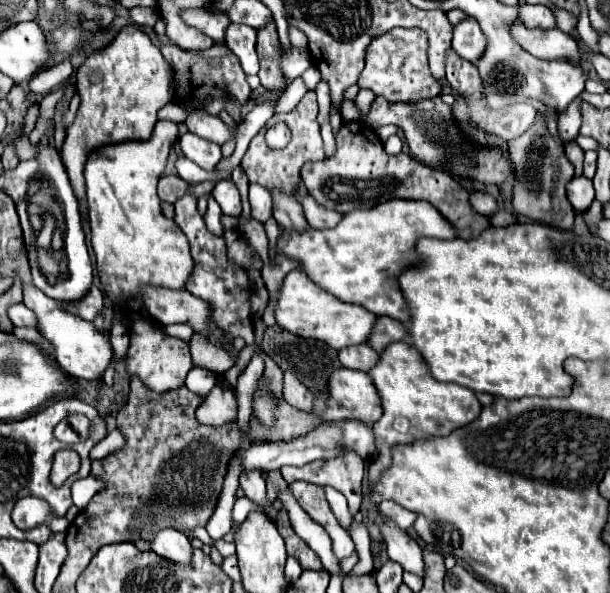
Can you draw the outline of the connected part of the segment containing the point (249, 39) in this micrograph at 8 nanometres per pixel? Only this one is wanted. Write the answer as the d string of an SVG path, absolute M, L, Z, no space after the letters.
M231 24L227 28L225 44L239 58L245 74L257 74L259 72L255 40L257 40L257 30L255 28L249 28L245 24Z

